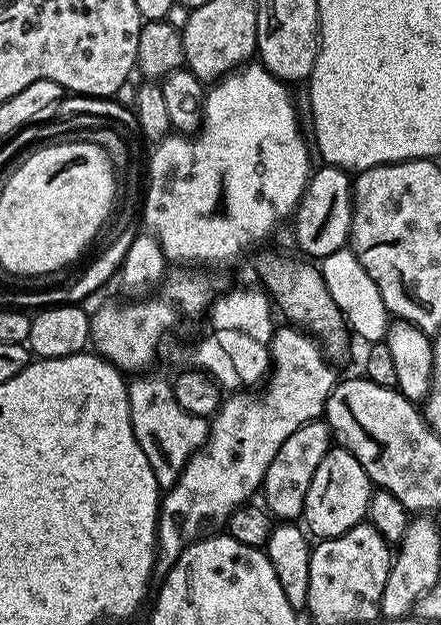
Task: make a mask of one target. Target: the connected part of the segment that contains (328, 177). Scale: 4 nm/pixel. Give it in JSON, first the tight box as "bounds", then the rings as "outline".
{"bounds":[292,164,354,260],"outline":[[[322,164],[319,167],[319,170],[317,167],[311,173],[306,191],[298,202],[298,209],[292,215],[294,238],[299,248],[306,253],[303,255],[314,260],[332,256],[332,252],[343,249],[349,243],[354,211],[354,183],[351,175],[339,166]]]}

